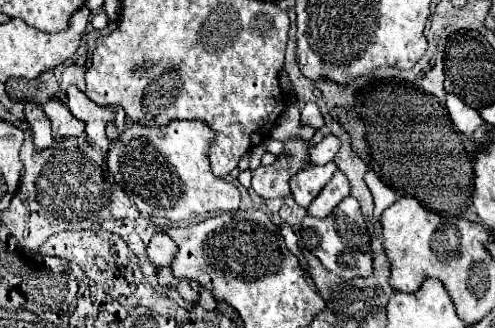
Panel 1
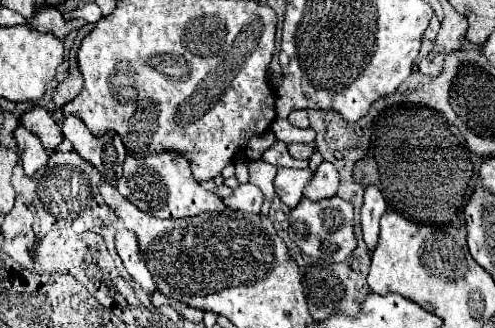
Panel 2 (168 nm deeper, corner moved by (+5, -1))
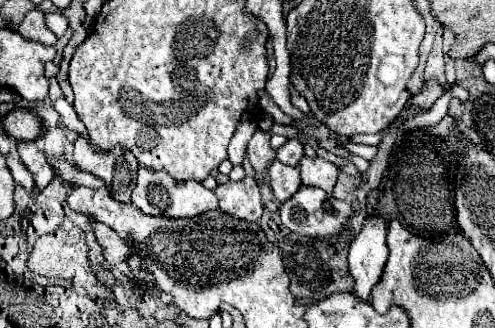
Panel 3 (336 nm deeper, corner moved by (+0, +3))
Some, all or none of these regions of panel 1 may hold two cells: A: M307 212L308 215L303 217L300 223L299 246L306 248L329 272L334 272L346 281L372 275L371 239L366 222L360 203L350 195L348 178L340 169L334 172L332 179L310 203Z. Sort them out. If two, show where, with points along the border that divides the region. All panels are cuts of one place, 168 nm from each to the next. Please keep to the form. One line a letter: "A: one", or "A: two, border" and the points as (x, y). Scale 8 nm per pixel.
A: two, border (349, 195), (344, 197), (328, 215), (323, 217), (308, 215)

